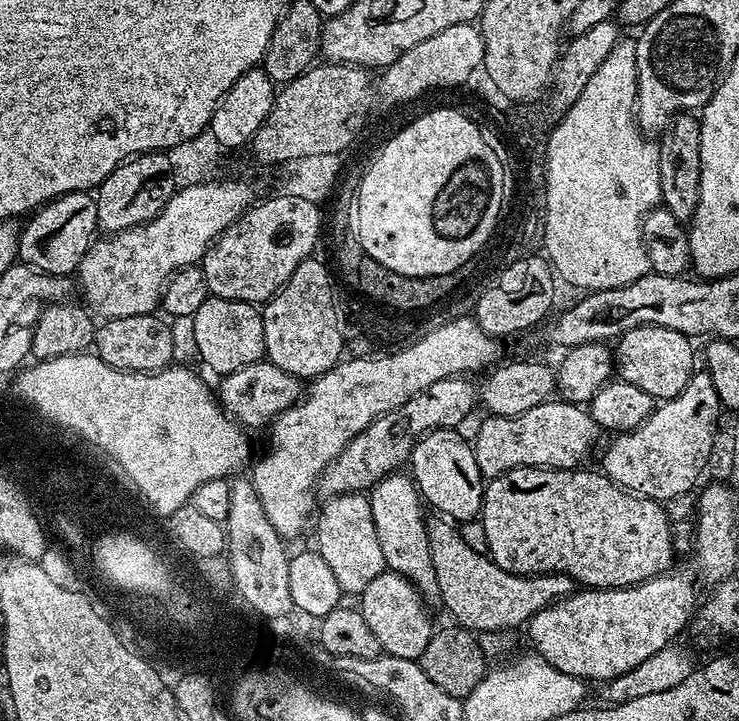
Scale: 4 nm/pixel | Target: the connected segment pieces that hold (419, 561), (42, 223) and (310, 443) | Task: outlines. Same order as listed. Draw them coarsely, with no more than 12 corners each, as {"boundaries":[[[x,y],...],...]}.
{"boundaries":[[[408,474],[368,501],[385,569],[439,605],[425,509]],[[67,192],[19,229],[19,263],[71,277],[100,226],[92,192]],[[437,323],[395,359],[315,377],[250,468],[285,538],[358,433],[442,378],[483,373],[501,341]]]}

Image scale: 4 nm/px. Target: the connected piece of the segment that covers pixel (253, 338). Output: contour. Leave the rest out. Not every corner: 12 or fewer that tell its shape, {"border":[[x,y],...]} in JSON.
{"border":[[209,295],[192,318],[217,377],[265,359],[257,305]]}

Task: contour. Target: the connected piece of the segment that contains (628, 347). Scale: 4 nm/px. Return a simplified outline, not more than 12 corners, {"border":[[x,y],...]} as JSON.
{"border":[[638,326],[614,344],[619,379],[677,396],[698,364],[693,341]]}

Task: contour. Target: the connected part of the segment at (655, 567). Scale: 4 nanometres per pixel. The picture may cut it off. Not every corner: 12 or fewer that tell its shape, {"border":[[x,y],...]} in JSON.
{"border":[[603,471],[484,485],[515,576],[628,588],[673,567],[665,505]]}

